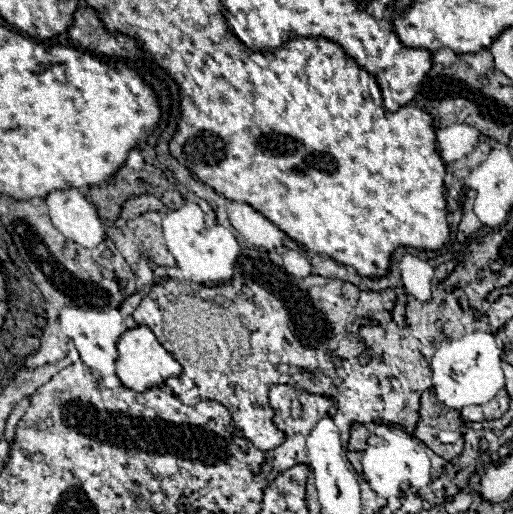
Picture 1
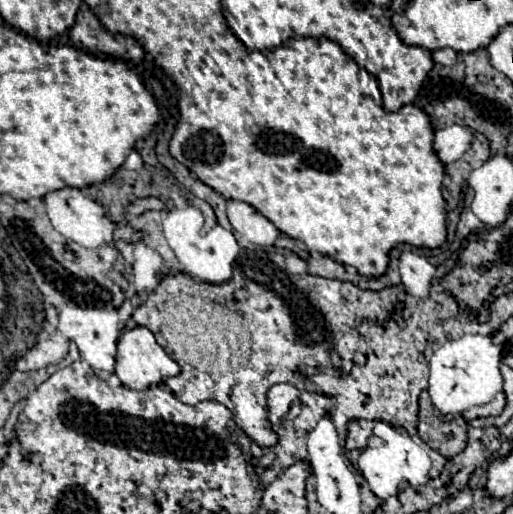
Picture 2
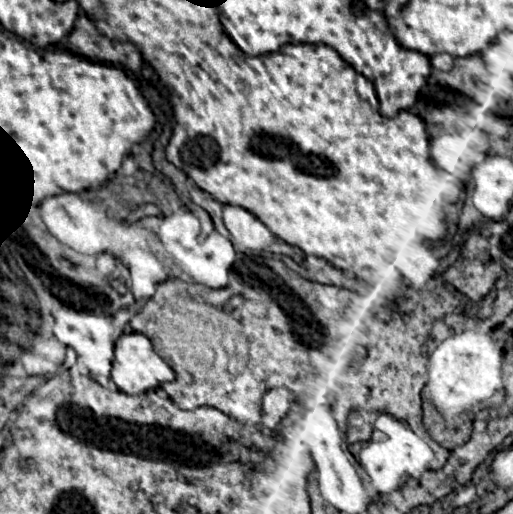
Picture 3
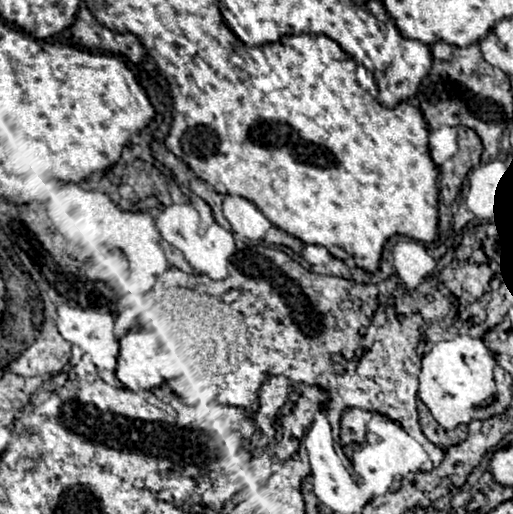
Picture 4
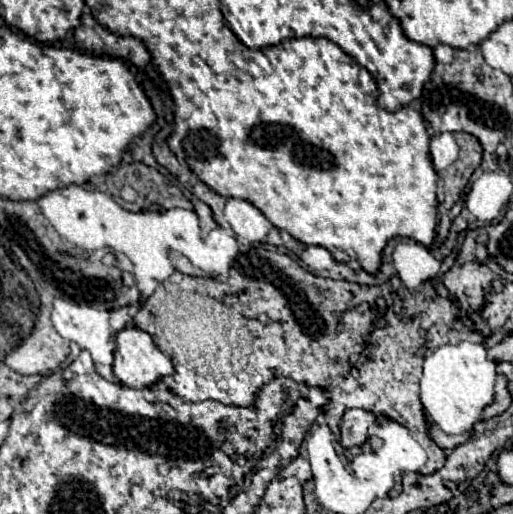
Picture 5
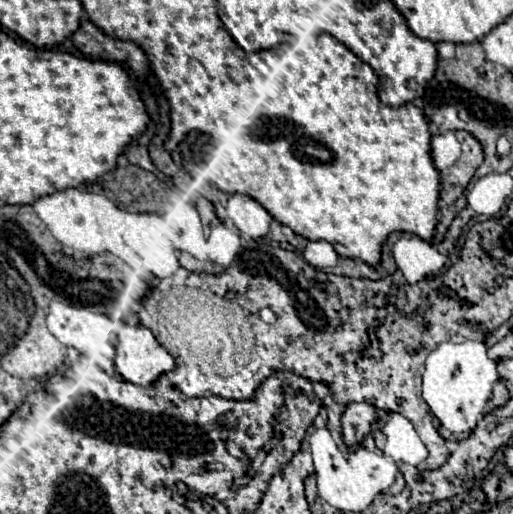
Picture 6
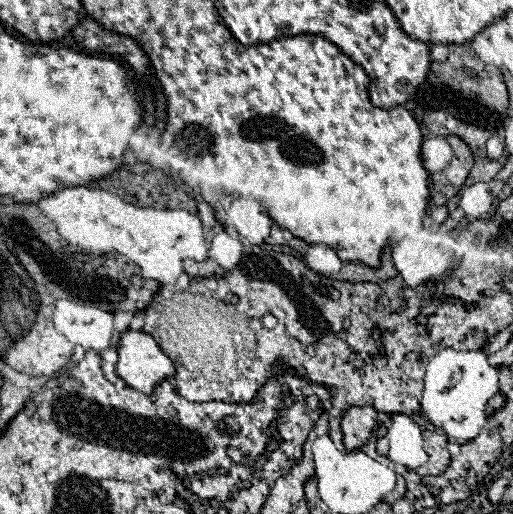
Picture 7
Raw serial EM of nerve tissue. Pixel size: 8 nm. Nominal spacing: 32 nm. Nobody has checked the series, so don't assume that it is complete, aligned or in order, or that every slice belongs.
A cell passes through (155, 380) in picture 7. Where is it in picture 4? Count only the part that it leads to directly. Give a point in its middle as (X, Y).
(141, 367)

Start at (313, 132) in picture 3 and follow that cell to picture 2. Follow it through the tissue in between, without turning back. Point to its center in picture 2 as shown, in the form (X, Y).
(300, 132)

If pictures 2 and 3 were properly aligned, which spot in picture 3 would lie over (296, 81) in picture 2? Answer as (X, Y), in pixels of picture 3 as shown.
(293, 87)

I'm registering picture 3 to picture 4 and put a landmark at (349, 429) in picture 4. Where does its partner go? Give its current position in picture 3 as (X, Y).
(355, 426)

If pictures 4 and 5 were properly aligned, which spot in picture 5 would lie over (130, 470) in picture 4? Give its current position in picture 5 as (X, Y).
(127, 467)

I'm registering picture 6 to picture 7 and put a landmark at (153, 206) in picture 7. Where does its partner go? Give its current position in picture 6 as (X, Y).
(145, 208)

